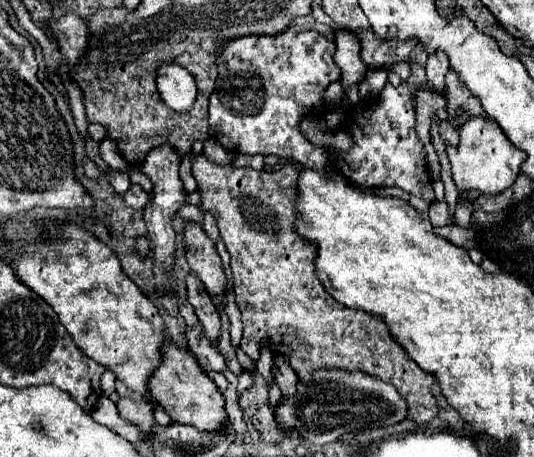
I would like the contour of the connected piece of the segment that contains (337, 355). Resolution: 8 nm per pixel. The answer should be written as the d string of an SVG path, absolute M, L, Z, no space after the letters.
M198 154L192 158L192 176L198 182L198 192L202 196L202 210L210 212L216 218L220 238L226 244L226 250L230 254L230 266L234 276L234 292L236 292L236 304L242 312L242 342L240 348L252 358L258 360L260 356L260 342L268 340L272 352L282 354L290 366L296 370L298 378L302 382L308 382L312 372L316 368L344 368L344 370L362 370L366 374L372 374L384 382L390 382L396 386L396 390L402 394L402 398L408 402L408 418L412 418L418 424L424 424L432 420L438 412L438 404L432 396L432 384L436 378L432 374L424 374L410 358L400 350L400 344L396 344L394 338L390 338L388 328L380 318L372 318L372 314L364 314L362 310L348 310L346 306L340 306L326 290L320 286L320 280L314 274L314 246L304 242L294 232L294 220L296 220L296 178L298 170L296 166L282 166L276 172L264 172L254 168L236 168L232 164L220 166L210 162L204 154Z

